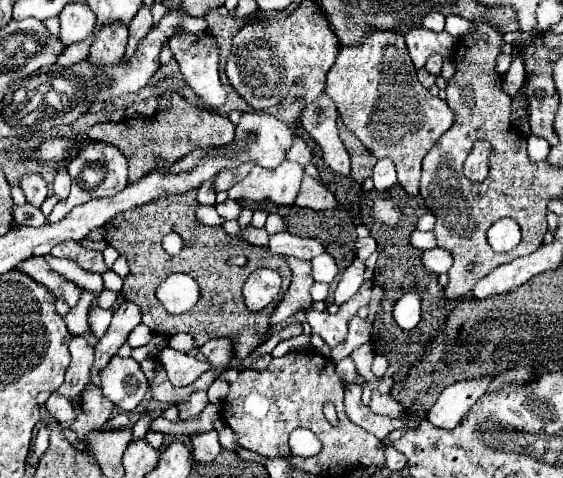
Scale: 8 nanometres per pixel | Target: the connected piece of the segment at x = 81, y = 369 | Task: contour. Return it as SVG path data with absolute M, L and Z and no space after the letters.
M75 337L69 345L71 351L71 363L65 373L63 385L57 389L59 395L67 397L69 401L83 391L91 377L91 365L93 365L93 353L95 349L87 343L85 337Z

